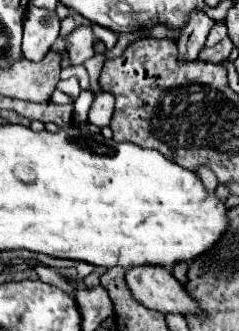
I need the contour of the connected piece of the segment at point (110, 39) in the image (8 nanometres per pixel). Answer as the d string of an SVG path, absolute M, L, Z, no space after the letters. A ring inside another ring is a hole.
M91 23L91 28L93 30L95 38L102 40L107 50L110 50L115 46L118 39L118 35L116 33L105 27L93 23Z

